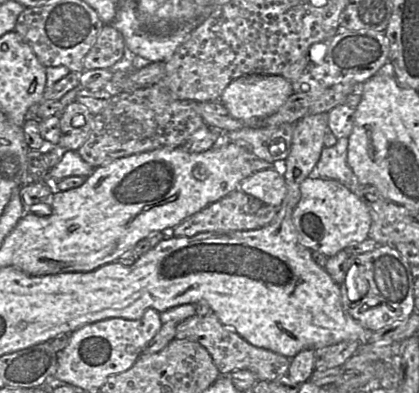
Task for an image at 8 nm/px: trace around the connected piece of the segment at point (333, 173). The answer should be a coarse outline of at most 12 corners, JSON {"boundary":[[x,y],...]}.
{"boundary":[[348,137],[324,147],[315,174],[339,181],[363,201],[347,163]]}

